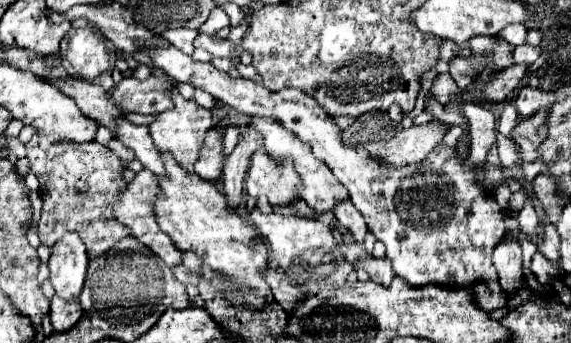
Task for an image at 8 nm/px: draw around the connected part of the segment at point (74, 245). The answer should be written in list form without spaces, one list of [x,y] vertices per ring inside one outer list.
[[[72,231],[66,233],[60,241],[52,245],[50,255],[50,283],[56,289],[56,295],[62,299],[76,299],[82,291],[88,253],[82,239]]]

